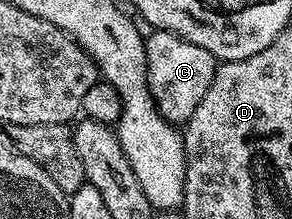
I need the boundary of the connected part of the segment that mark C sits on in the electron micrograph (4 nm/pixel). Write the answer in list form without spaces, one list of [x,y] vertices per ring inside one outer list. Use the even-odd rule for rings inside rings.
[[[149,31],[144,45],[148,88],[156,100],[156,111],[162,113],[174,125],[187,124],[194,110],[198,110],[198,102],[202,102],[206,90],[210,90],[210,82],[214,82],[218,67],[216,57],[202,50],[202,46],[194,46],[194,42],[186,42],[186,38],[173,32]]]

